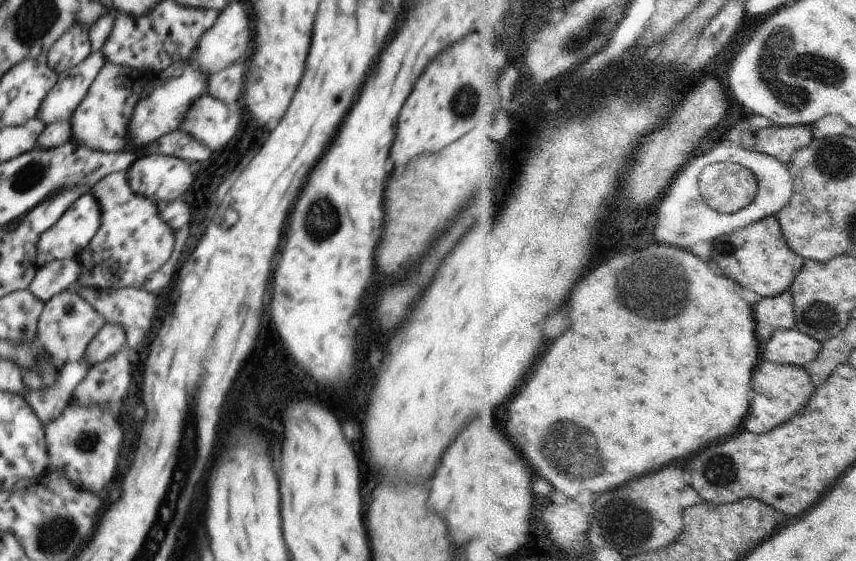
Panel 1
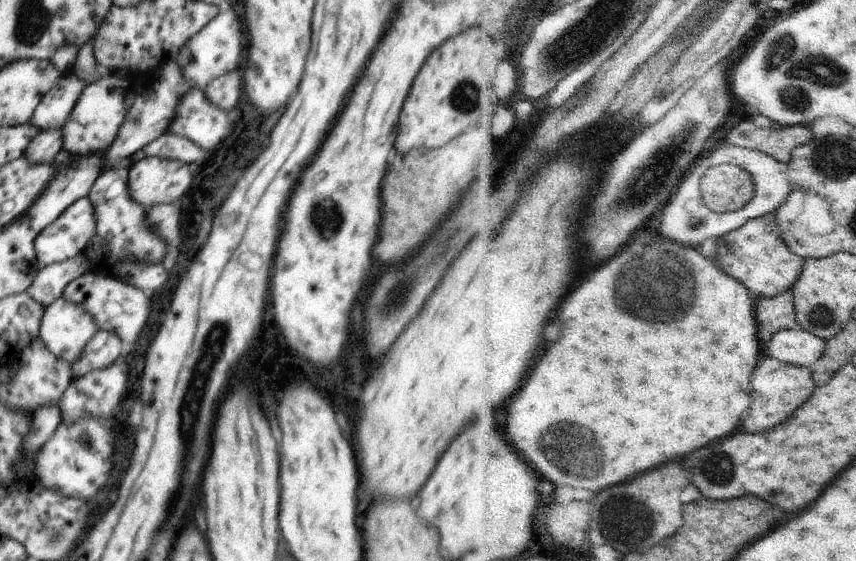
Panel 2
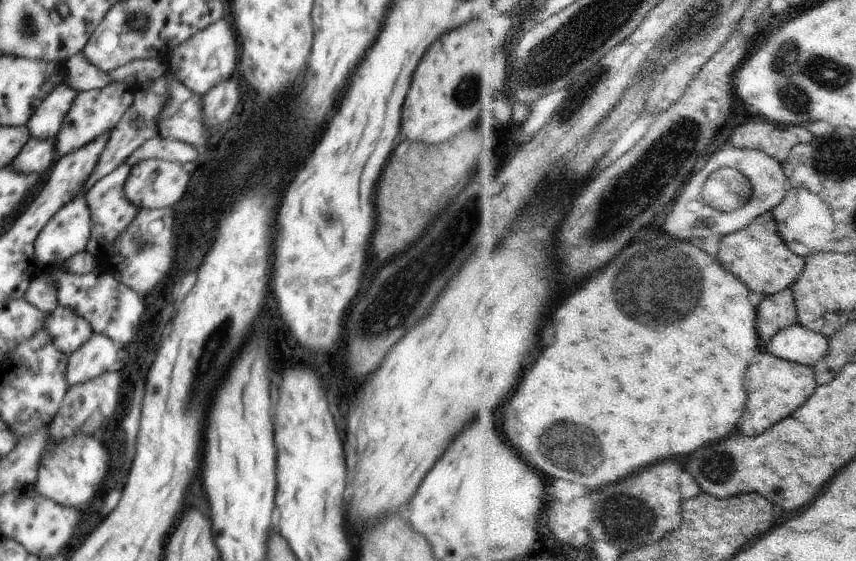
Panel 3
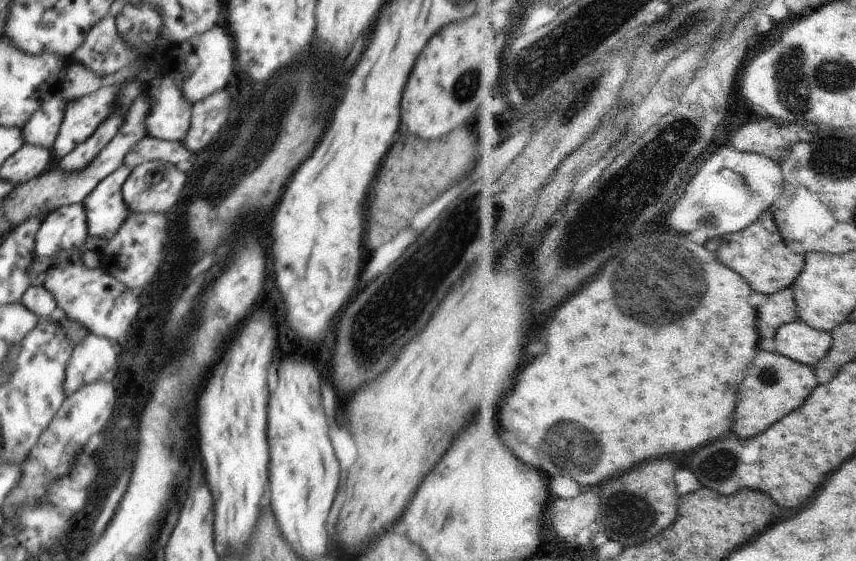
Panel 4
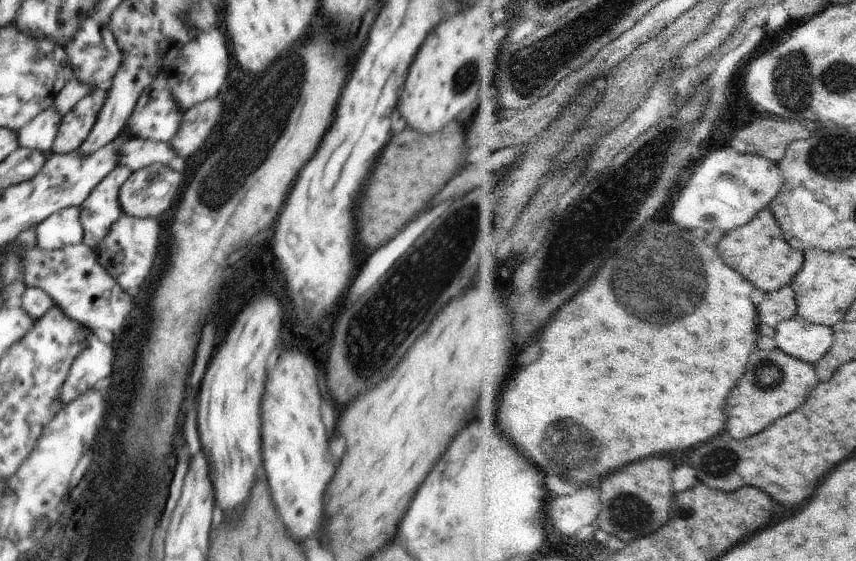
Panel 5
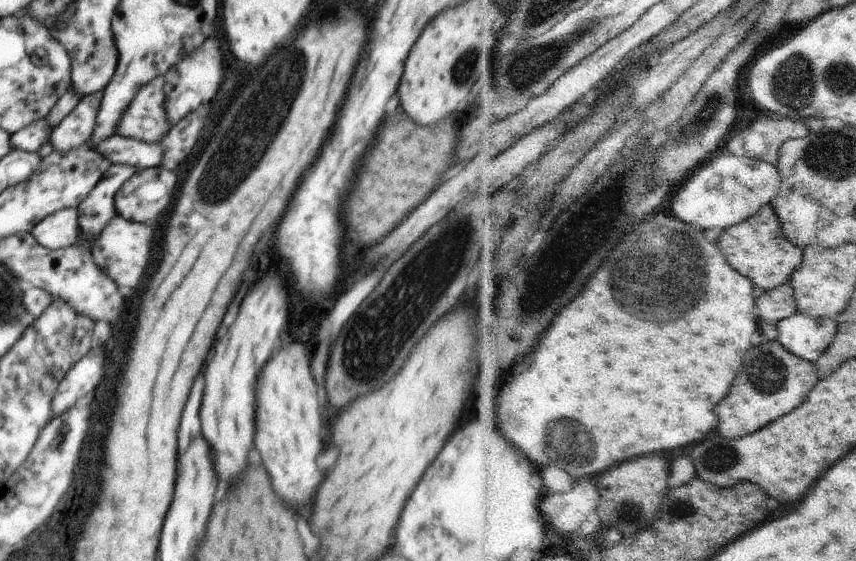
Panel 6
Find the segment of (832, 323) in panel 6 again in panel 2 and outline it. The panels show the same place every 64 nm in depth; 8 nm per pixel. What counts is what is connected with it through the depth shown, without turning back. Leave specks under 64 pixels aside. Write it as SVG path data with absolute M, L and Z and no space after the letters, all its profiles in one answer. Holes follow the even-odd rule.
M799 327L780 331L765 344L765 355L790 364L813 367L826 354L829 341Z

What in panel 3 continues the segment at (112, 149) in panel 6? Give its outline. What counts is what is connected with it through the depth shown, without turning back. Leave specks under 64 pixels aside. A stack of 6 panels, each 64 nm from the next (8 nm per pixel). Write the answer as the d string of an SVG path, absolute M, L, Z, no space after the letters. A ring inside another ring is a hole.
M156 136L156 138L150 138L148 142L144 142L142 146L138 146L138 148L128 156L124 163L129 167L133 167L143 160L162 158L162 160L186 164L186 162L192 162L198 158L196 148L197 147L194 145L174 140L174 138Z

